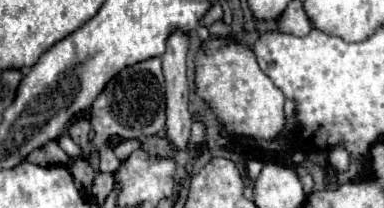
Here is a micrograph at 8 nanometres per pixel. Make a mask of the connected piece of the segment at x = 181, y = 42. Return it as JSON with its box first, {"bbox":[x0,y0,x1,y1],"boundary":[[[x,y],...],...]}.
{"bbox":[161,31,191,149],"boundary":[[[173,31],[167,37],[167,49],[161,55],[167,87],[167,135],[177,149],[185,149],[191,135],[191,115],[187,109],[189,87],[185,77],[187,49],[189,35],[185,31]]]}

